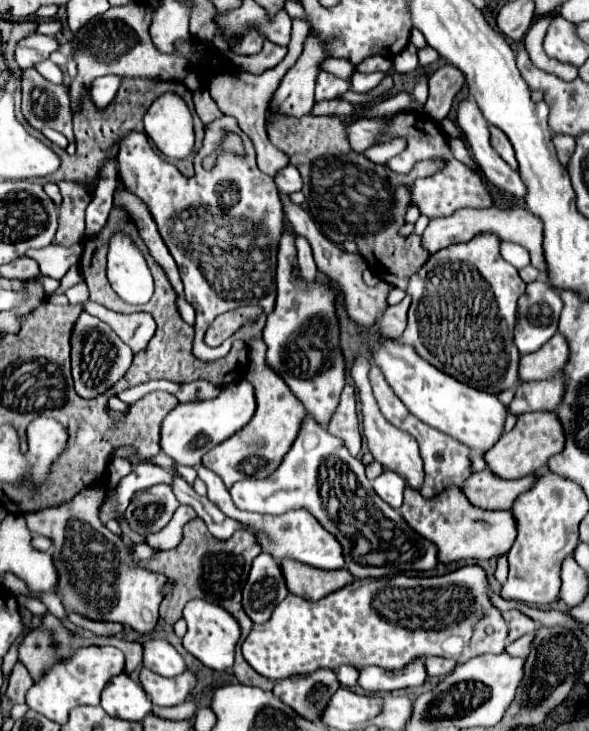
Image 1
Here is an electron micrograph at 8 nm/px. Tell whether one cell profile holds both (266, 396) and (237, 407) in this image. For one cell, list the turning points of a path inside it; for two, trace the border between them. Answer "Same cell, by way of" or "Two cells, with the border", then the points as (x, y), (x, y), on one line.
Two cells, with the border (202, 464), (202, 458), (213, 447), (229, 440), (237, 431), (248, 425), (253, 415), (255, 415), (257, 402), (254, 389), (247, 380), (243, 379)

